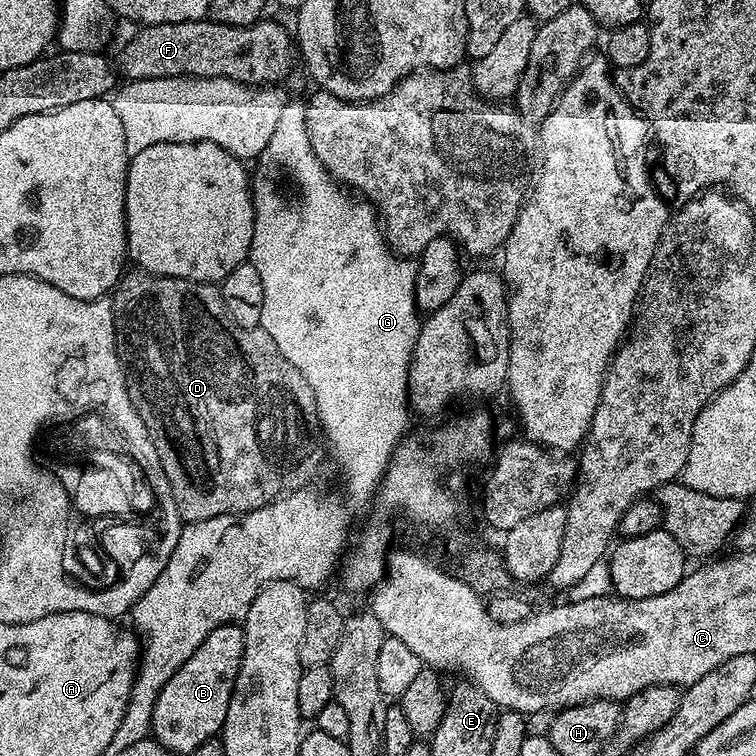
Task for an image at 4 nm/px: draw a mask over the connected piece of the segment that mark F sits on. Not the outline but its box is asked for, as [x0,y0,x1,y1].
[118,18,294,86]

